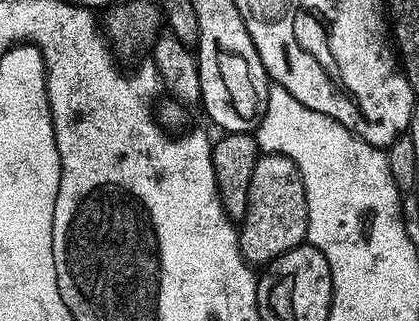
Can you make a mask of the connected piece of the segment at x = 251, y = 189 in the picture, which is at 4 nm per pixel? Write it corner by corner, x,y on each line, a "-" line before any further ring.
261,154
257,158
254,169
250,173
250,185
248,186
248,204
244,210
243,219
238,223
238,242
240,244
240,258
249,265
255,263
268,263
279,260
280,256
295,247
301,246
304,239
310,235
308,225
308,206
306,205
306,189
294,161
290,161
287,155

